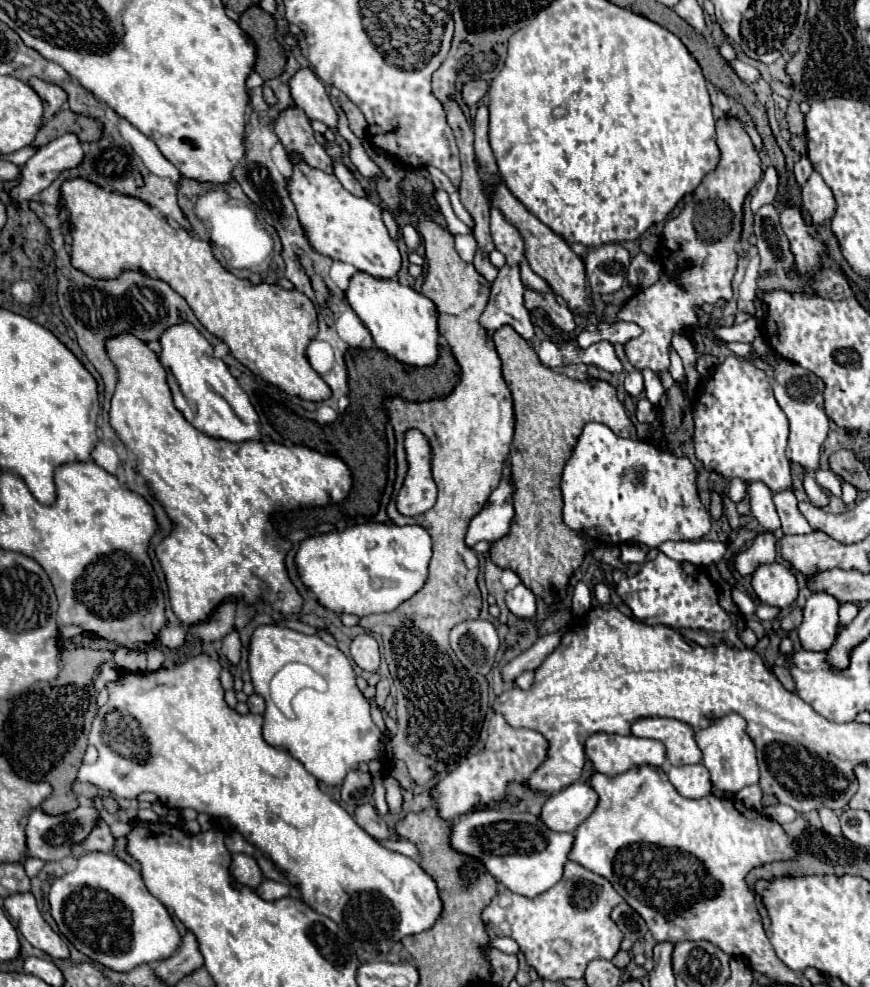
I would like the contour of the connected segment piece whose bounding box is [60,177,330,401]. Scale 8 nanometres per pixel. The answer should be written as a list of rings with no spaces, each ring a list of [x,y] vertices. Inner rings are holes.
[[[68,179],[62,183],[60,195],[60,209],[66,209],[68,223],[70,223],[70,259],[72,265],[96,279],[112,279],[120,275],[120,271],[134,269],[142,271],[152,279],[166,281],[186,303],[192,307],[198,321],[220,341],[224,341],[230,353],[248,367],[254,375],[260,375],[264,381],[280,387],[288,395],[296,395],[308,401],[324,401],[330,397],[330,387],[324,379],[312,369],[310,361],[306,359],[306,347],[312,337],[318,333],[316,321],[316,307],[312,301],[296,291],[296,289],[282,289],[274,283],[258,283],[252,285],[248,279],[240,279],[234,273],[226,271],[212,253],[210,243],[200,241],[186,233],[184,229],[170,227],[160,215],[152,211],[152,207],[136,197],[118,195],[104,191],[96,183],[88,179]]]

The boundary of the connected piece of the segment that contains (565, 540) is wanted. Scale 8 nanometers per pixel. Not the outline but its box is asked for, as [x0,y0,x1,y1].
[490,325,636,605]

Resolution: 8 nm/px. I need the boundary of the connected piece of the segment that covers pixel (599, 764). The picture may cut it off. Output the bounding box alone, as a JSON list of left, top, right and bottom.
[586,733,664,775]

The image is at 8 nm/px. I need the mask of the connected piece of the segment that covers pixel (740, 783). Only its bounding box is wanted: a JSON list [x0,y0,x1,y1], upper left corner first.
[694,713,758,791]

